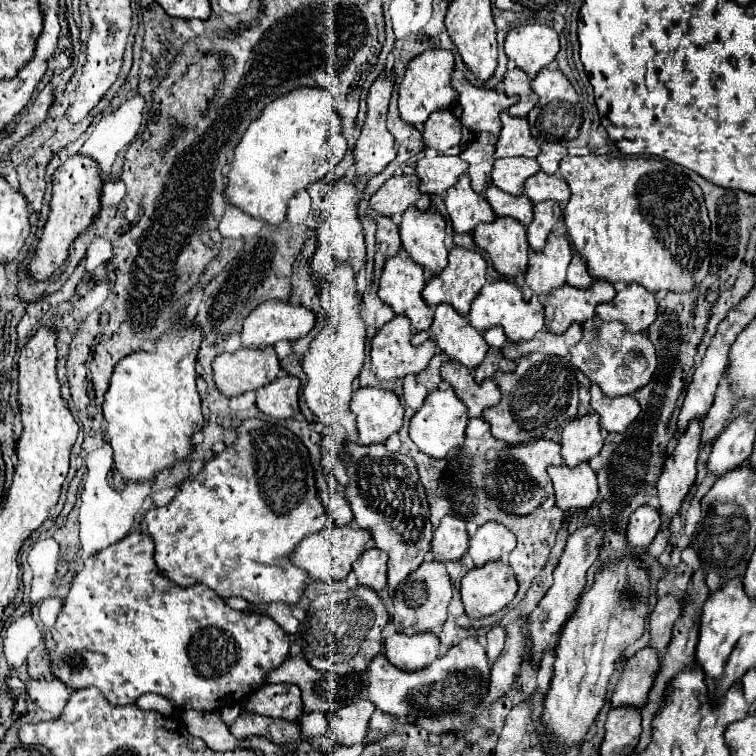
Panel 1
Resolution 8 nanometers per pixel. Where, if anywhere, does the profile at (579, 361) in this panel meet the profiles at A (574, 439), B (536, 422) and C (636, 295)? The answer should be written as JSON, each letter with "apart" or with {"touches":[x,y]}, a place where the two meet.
{"A":"apart","B":{"touches":[571,362]},"C":{"touches":[619,323]}}

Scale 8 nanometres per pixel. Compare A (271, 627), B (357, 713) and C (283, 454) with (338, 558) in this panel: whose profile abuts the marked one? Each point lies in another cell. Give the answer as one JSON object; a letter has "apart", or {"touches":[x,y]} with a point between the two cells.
{"A":"apart","B":"apart","C":{"touches":[297,546]}}

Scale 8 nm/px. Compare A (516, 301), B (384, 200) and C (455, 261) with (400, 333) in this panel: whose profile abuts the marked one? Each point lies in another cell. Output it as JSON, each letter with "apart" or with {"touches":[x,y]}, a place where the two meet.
{"A":"apart","B":"apart","C":"apart"}

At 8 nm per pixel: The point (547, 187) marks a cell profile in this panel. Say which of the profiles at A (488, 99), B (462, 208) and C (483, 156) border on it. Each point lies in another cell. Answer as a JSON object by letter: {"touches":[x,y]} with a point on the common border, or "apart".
{"A":"apart","B":"apart","C":"apart"}

